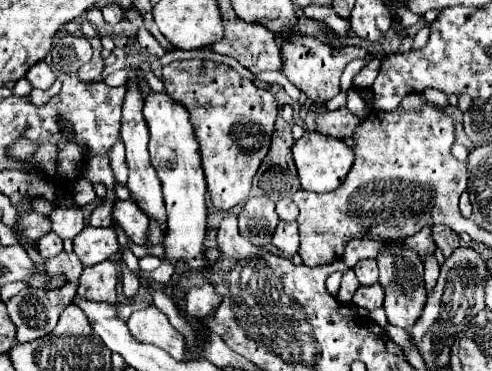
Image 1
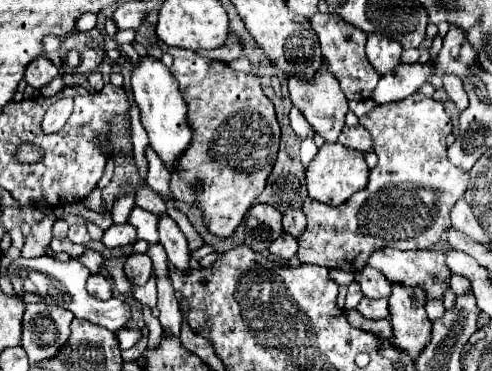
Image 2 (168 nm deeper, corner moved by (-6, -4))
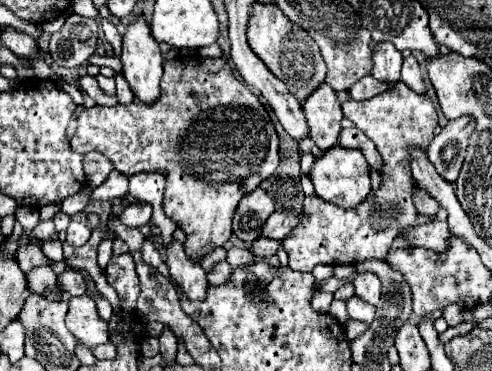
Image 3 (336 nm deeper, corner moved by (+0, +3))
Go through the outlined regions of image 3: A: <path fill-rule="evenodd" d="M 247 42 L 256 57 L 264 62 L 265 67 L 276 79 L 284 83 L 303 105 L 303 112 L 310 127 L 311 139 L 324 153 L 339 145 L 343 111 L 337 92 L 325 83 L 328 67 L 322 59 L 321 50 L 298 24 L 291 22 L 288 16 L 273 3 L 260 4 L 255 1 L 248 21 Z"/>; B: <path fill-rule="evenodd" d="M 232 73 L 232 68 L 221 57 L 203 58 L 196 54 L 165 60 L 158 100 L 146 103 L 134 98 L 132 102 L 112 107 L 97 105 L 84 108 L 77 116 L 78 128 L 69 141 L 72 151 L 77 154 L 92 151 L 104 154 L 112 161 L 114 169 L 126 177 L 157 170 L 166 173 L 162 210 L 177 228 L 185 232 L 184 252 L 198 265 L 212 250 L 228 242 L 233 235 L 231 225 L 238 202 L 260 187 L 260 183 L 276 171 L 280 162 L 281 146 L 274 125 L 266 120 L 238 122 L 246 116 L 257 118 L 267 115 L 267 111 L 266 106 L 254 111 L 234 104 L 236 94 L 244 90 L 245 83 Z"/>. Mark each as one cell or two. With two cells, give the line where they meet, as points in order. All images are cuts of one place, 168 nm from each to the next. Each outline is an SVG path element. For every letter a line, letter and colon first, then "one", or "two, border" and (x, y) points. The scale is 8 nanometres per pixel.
A: two, border (324, 83), (312, 93), (303, 104)
B: one

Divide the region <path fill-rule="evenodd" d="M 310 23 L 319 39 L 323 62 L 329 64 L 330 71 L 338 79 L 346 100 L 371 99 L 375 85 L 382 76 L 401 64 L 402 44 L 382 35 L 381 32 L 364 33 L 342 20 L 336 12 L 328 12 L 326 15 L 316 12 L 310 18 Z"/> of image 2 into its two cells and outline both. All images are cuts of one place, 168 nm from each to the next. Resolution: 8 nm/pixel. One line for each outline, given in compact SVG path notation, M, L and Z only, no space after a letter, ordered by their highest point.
M316 12L310 18L310 23L319 39L323 62L329 64L330 71L338 79L346 100L371 99L375 85L382 75L367 59L365 52L367 33L342 20L336 12L328 12L326 15Z
M373 31L367 34L367 59L382 76L401 64L402 50L402 44L398 43L398 40L390 39L381 32Z

